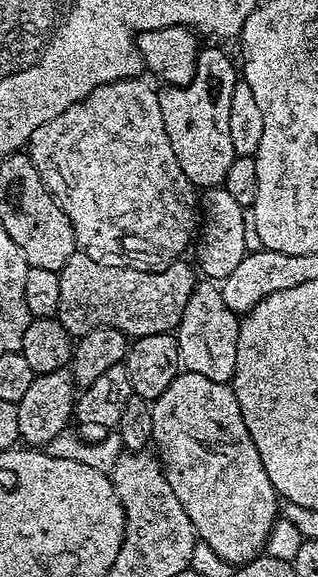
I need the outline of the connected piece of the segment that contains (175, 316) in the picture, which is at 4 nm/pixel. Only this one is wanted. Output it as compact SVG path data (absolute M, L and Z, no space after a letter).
M76 252L59 271L59 279L61 300L57 317L68 334L82 336L104 326L117 328L134 340L141 336L169 334L176 329L197 283L197 274L187 260L174 262L162 270L134 270L102 266L97 260L89 260L89 256Z

